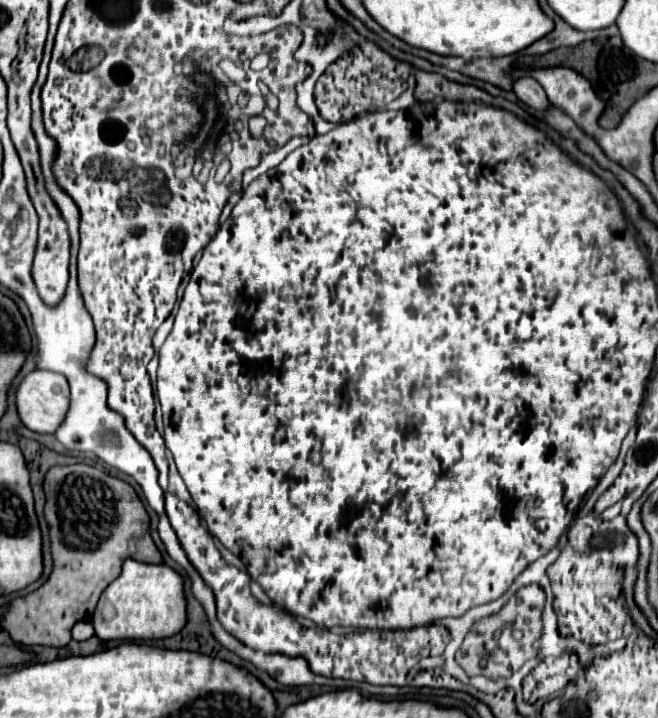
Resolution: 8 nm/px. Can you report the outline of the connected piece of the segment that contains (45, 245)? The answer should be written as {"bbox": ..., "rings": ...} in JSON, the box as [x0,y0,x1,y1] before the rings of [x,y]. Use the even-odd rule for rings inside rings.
{"bbox":[33,201,69,293],"rings":[[[33,201],[39,215],[39,241],[33,269],[45,269],[45,277],[37,277],[37,293],[65,293],[69,281],[69,235],[63,217],[59,223],[45,207],[45,201]]]}

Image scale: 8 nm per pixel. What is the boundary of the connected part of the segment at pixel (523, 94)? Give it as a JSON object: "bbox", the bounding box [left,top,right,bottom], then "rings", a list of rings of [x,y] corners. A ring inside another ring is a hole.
{"bbox":[513,77,549,111],"rings":[[[531,77],[525,79],[517,79],[513,83],[513,91],[515,95],[531,109],[535,111],[547,111],[549,109],[549,99],[545,97],[545,91],[541,89],[541,85],[537,85],[537,81],[533,81]]]}

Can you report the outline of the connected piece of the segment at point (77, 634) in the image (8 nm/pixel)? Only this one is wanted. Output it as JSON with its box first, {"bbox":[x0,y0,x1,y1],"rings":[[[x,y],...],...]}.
{"bbox":[73,621,93,641],"rings":[[[89,621],[75,623],[75,627],[73,627],[73,639],[75,641],[85,641],[89,637],[93,637],[93,625]]]}

